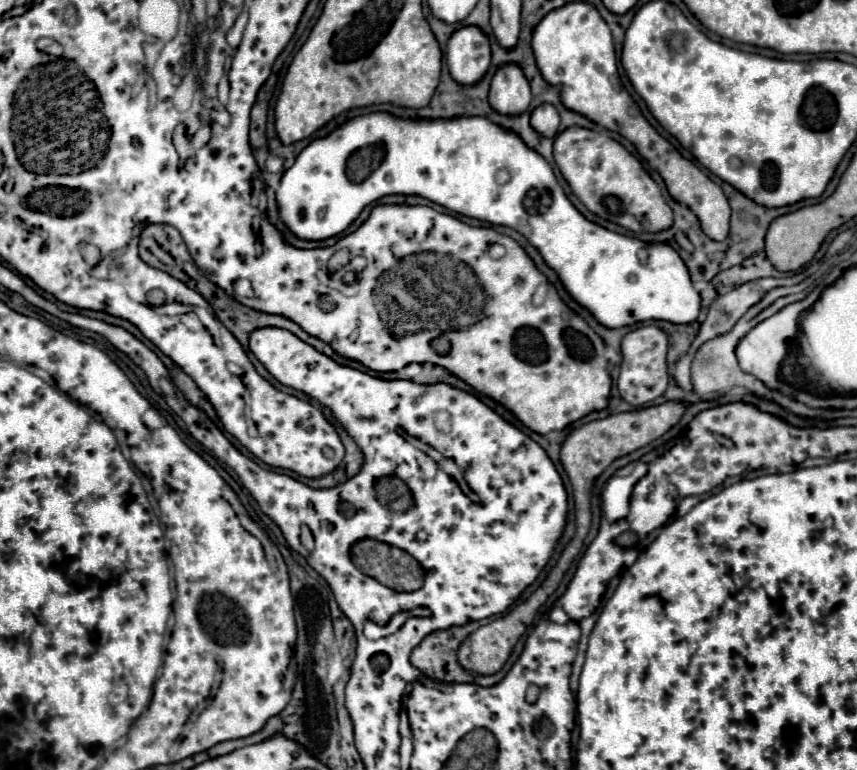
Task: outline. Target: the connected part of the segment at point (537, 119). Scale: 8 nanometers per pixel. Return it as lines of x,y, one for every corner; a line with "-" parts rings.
542,104
538,106
532,116
530,116
530,124
532,128
544,136
544,138
554,138
558,134
558,126
560,126
560,116
556,112
556,108
552,104

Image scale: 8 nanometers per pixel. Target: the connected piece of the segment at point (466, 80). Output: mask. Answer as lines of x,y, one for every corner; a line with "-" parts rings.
464,26
446,46
446,64
458,84
476,84
490,68
490,42
480,28

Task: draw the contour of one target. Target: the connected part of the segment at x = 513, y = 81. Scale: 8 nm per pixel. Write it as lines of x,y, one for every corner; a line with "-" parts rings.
508,64
494,74
488,102
498,114
506,116
518,116
528,110
530,84
516,64

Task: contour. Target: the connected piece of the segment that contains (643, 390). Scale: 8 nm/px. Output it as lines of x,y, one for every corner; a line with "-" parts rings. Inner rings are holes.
644,326
644,328
632,330
622,338
622,366
618,376
618,390
626,402
630,402
634,407
642,407
666,391
669,383
667,352
668,338
656,326
-
626,354
638,354
638,356
626,358

